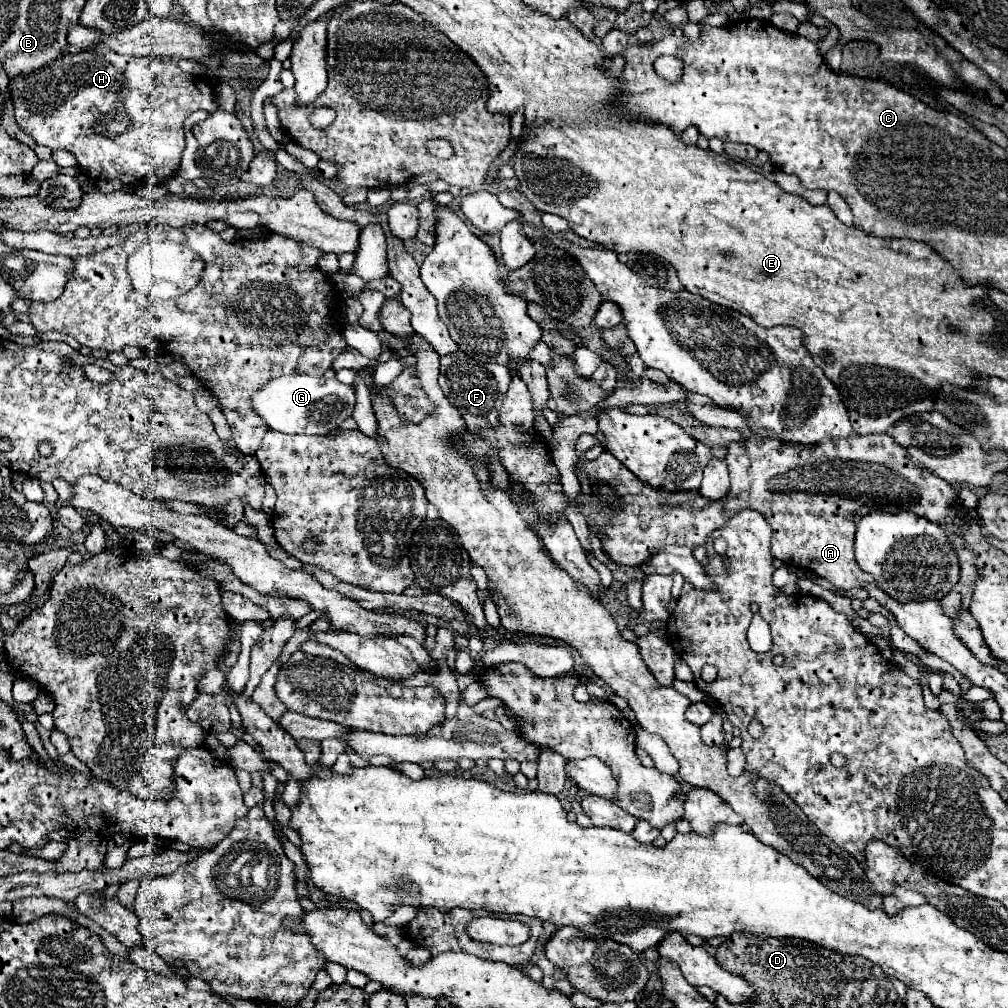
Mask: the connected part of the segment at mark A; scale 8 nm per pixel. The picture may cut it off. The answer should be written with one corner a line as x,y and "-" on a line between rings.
868,434
868,436
848,436
848,438
830,438
818,444
786,444
780,440
766,440
762,436
748,436
746,440
738,440
728,446
726,460
730,462
730,492
720,500
710,500
700,492
666,492
652,488
650,484
642,484
628,468
622,468
614,456
604,452
600,458
586,462
586,472
590,484
594,480
606,480
606,484
616,484
618,496
622,496
622,512
614,516
602,516
598,508
588,508
584,496
578,498
578,508
588,520
588,526
596,528
596,534
602,538
602,550
610,556
610,560
626,566
640,566
648,560
650,552
660,552
668,544
680,544
694,548
704,544
706,538
730,522
740,510
758,510
770,520
774,528
774,544
772,554
792,568
810,570
822,578
826,578
836,588
856,588
864,582
874,582
874,578
862,572
854,560
854,514
862,504
868,506
898,506
900,510
914,512
922,518
928,518
936,524
960,524
958,512
950,510
950,504
958,498
958,490
954,490
946,480
938,476
930,476
928,472
920,472
906,460
906,450
900,448
888,434

